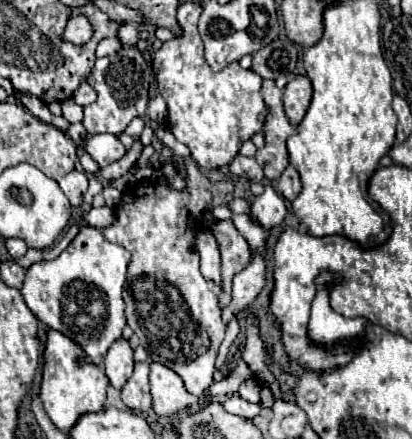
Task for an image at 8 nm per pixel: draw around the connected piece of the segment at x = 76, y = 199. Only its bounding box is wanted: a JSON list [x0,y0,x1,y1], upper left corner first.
[60,170,88,206]

